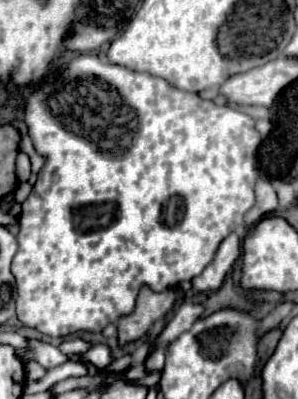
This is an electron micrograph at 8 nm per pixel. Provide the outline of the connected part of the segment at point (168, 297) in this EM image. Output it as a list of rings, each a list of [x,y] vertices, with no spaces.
[[[142,287],[134,313],[120,319],[120,325],[118,325],[120,347],[140,339],[154,321],[158,321],[160,317],[166,317],[168,311],[172,311],[174,301],[176,301],[176,295],[172,289],[154,293],[150,287]]]

